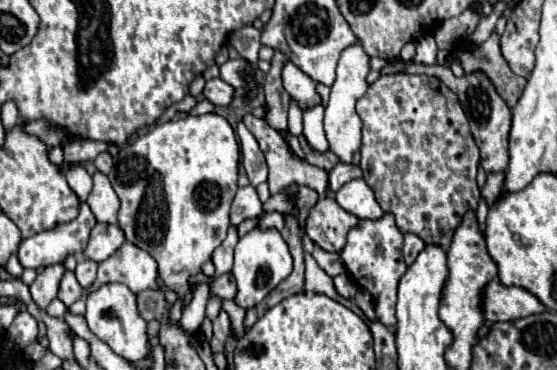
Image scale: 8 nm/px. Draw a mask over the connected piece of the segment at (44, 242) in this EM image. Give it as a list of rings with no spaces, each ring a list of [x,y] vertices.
[[[81,203],[79,217],[71,223],[57,225],[51,231],[37,233],[21,241],[17,257],[23,267],[39,269],[53,263],[63,263],[69,253],[81,253],[87,245],[89,233],[95,227],[95,217],[87,203]]]

